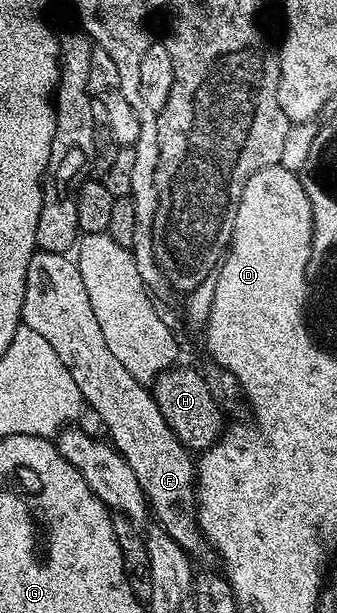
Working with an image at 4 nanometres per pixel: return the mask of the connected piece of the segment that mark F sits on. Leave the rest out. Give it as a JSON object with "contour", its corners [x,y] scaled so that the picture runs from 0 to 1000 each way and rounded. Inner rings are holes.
{"contour":[[[116,408],[98,411],[77,440],[65,529],[68,533],[125,545],[125,551],[148,558],[160,577],[184,584],[184,597],[208,604],[252,661],[276,666],[291,682],[303,682],[318,716],[374,747],[386,767],[398,767],[398,780],[409,780],[409,793],[421,793],[427,814],[460,853],[484,860],[555,902],[579,904],[593,892],[602,896],[611,883],[593,860],[582,856],[582,760],[573,739],[546,729],[493,682],[481,682],[481,669],[469,669],[448,638],[404,620],[398,610],[386,610],[386,604],[374,604],[374,597],[362,597],[362,591],[338,584],[326,564],[315,564],[315,545],[303,545],[303,532],[291,532],[291,519],[279,519],[279,499],[267,499],[267,480],[255,480],[255,460],[243,460],[237,432],[211,416]]]}

